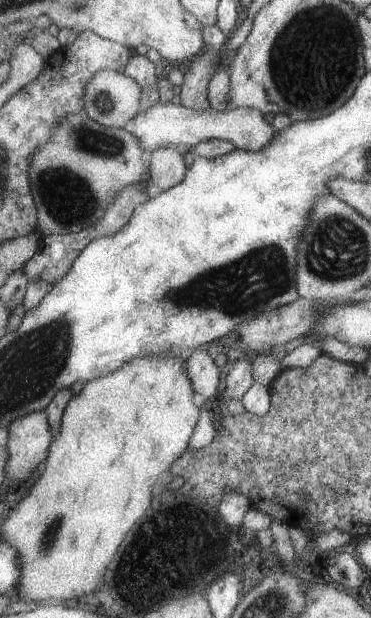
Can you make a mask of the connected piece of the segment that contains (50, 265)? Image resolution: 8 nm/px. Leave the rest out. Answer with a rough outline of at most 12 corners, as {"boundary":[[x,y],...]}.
{"boundary":[[150,179],[126,185],[96,225],[42,235],[22,267],[54,287],[98,237],[112,237],[154,197]]}

